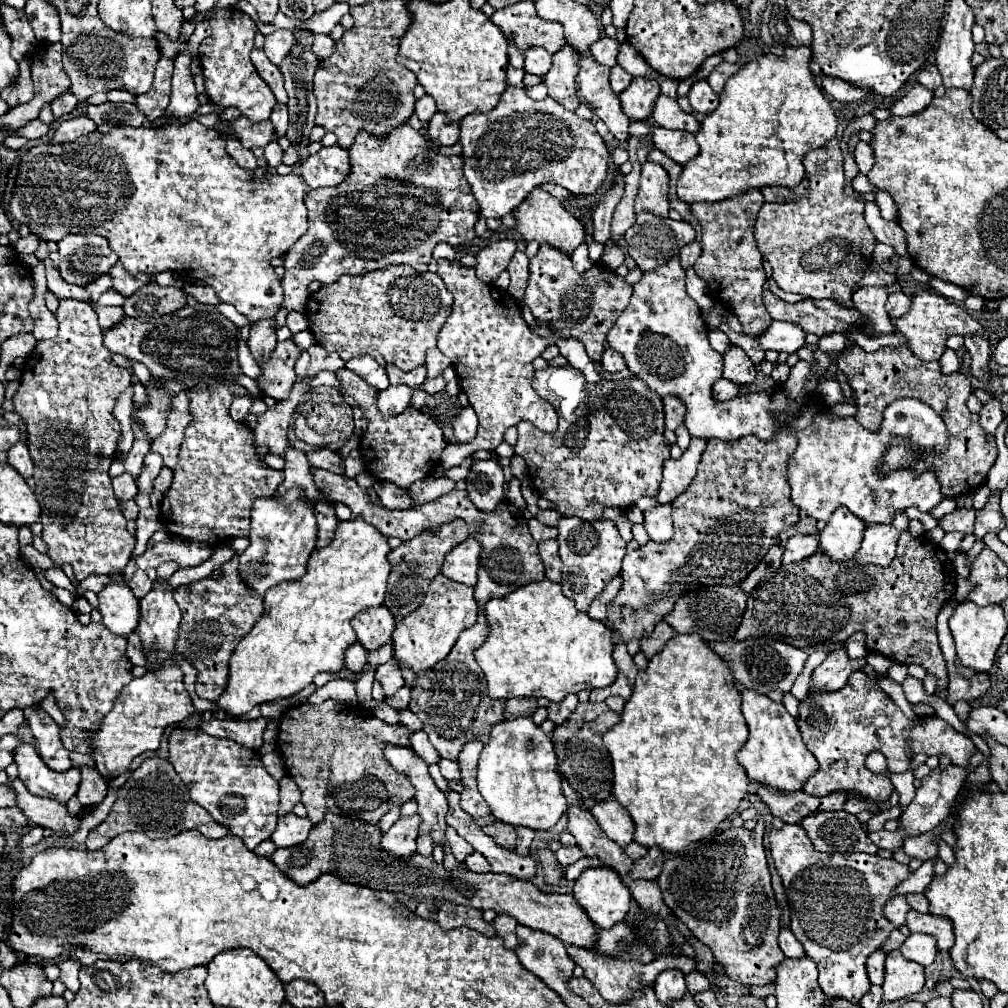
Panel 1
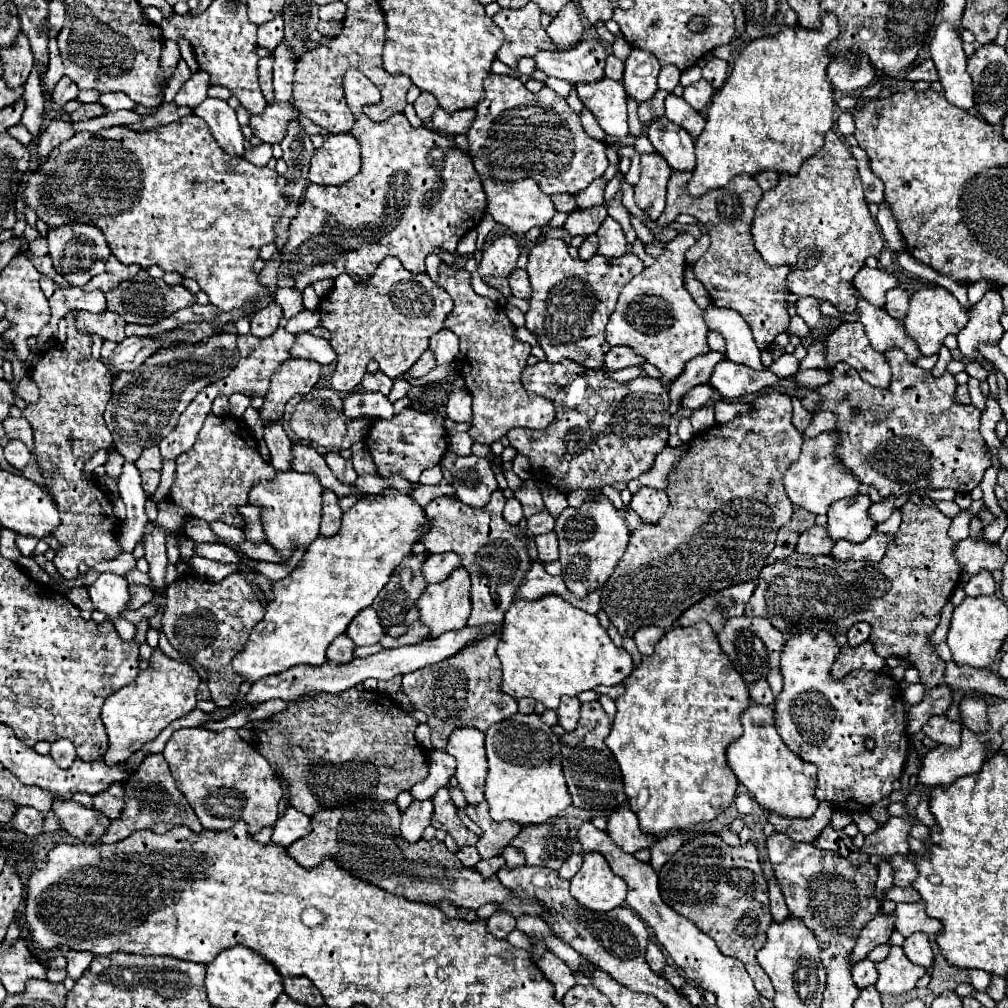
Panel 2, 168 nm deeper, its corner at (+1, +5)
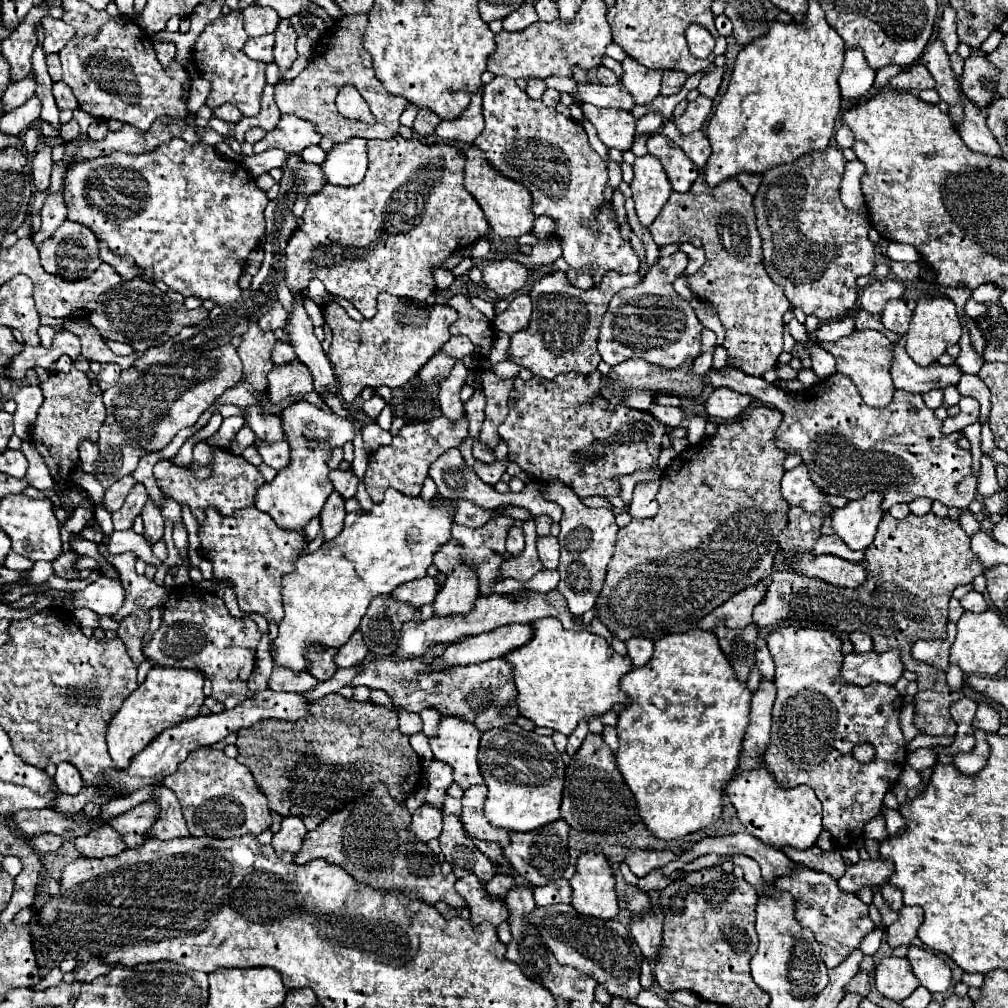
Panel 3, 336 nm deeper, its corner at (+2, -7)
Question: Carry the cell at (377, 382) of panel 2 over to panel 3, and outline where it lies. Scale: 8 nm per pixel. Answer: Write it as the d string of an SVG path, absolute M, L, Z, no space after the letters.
M374 395L372 399L368 399L364 405L362 405L362 413L368 415L368 417L378 417L380 411L386 407L386 401L378 395Z

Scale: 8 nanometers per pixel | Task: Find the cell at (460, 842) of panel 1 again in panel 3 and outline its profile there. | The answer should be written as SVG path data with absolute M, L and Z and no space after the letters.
M466 875L466 877L458 879L456 891L464 897L464 901L470 909L470 921L474 925L478 925L482 921L488 921L492 925L500 925L510 915L504 901L488 897L484 891L484 885L474 875Z

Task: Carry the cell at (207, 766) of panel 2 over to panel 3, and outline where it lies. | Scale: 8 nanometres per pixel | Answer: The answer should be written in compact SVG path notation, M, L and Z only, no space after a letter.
M198 747L188 753L176 773L164 777L162 783L178 797L192 837L260 835L272 823L268 799L264 799L262 791L256 787L248 767L212 747Z

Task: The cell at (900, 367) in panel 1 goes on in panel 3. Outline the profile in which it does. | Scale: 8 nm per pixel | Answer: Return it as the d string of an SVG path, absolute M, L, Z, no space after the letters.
M732 367L720 373L710 371L708 381L716 389L728 387L754 397L762 405L776 407L784 415L782 429L776 431L776 447L800 455L810 479L824 493L860 499L868 491L882 493L884 487L884 511L894 503L912 503L918 497L966 509L976 497L978 479L970 469L970 451L956 445L960 435L942 435L942 421L924 405L922 395L896 391L890 405L868 407L854 383L842 373L822 379L802 393L782 391L766 379L744 375Z

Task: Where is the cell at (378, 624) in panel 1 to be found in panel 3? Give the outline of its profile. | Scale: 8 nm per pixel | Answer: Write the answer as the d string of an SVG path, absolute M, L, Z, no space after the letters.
M356 631L356 633L352 635L352 639L348 639L348 643L338 649L336 667L354 667L354 665L358 665L366 655L368 655L368 649L364 647L364 637L362 637L360 631Z

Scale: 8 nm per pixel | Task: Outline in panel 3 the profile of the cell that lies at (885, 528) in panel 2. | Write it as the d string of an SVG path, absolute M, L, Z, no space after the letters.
M822 535L814 547L814 555L836 555L846 561L862 561L864 551L850 551L848 545L840 537Z

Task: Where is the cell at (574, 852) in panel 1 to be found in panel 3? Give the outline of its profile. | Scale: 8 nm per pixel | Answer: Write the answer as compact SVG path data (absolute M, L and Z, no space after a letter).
M566 879L552 881L544 887L534 887L536 905L554 905L554 903L570 903L572 889Z

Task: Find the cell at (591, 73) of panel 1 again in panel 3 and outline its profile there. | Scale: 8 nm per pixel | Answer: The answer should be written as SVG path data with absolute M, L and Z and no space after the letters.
M582 105L584 117L596 127L600 141L608 149L628 151L634 143L636 119L628 111L612 111L594 105Z

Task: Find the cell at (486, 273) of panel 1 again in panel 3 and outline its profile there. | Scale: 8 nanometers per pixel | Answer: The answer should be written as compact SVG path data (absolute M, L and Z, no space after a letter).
M508 259L488 263L482 275L484 283L498 295L498 299L512 295L514 291L520 291L528 281L528 269L518 261L508 261Z

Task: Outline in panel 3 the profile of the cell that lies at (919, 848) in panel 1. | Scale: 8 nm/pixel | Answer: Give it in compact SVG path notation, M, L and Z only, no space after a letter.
M884 883L884 887L880 891L882 891L884 901L892 907L892 911L900 911L900 907L904 905L902 899L900 899L900 891L896 891L894 887L888 887L888 883Z

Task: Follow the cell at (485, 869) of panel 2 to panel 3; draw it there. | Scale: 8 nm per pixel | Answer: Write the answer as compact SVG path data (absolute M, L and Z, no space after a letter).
M496 873L496 875L492 877L492 881L486 883L488 895L500 897L500 899L504 899L506 893L508 893L512 887L514 887L514 877L512 877L512 875L500 875L500 873Z

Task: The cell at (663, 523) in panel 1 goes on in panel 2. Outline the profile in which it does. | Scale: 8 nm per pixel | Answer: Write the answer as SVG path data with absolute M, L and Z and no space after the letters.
M641 487L641 493L635 493L629 507L649 525L659 523L669 507L665 491L653 491L651 487Z

